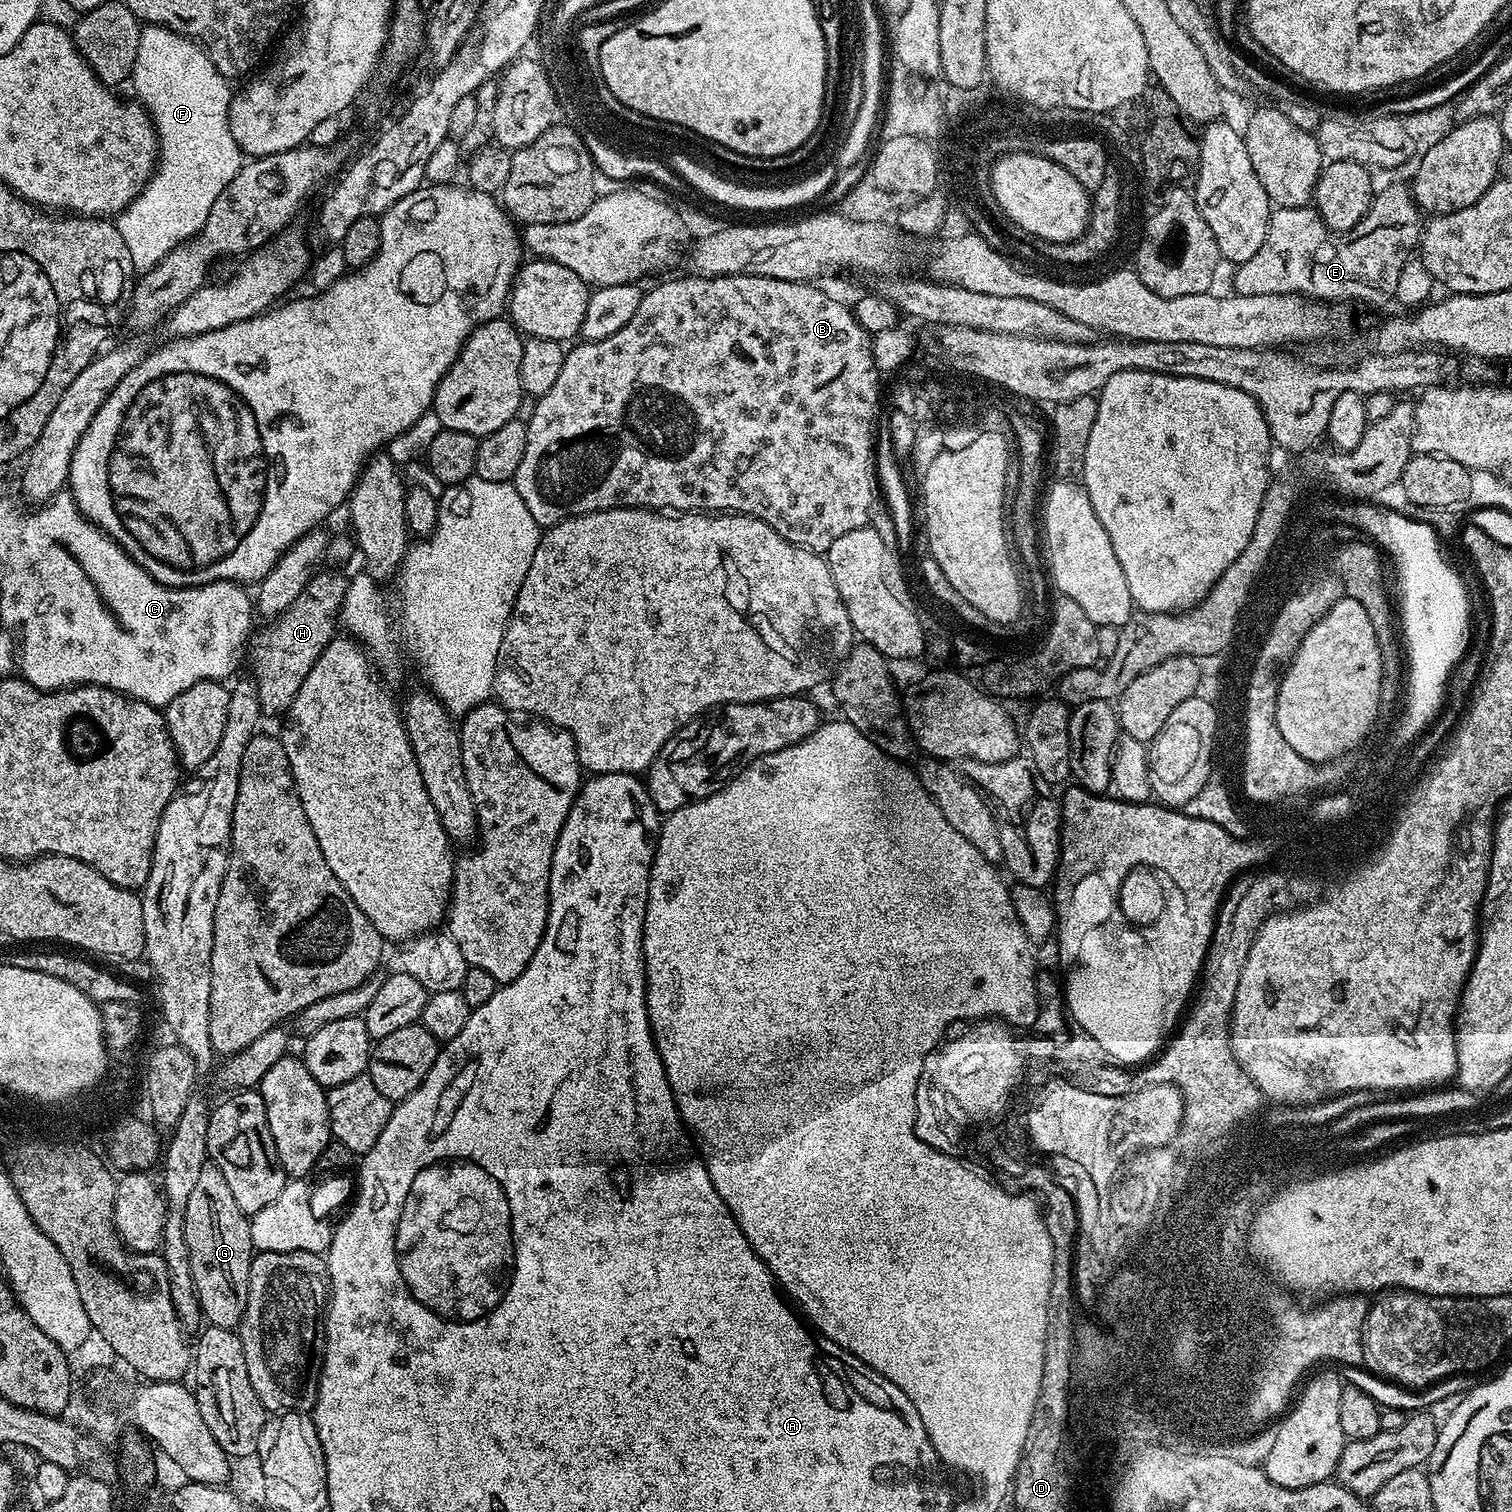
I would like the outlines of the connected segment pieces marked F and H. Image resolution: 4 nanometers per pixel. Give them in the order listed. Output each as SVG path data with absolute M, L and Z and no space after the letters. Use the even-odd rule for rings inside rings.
M144 24L138 38L138 58L134 62L131 84L139 103L152 117L152 125L160 141L160 155L148 185L140 191L138 198L134 198L134 202L118 213L114 223L122 234L122 242L126 242L126 250L130 250L133 269L143 274L158 266L166 254L173 252L179 244L185 244L191 236L200 233L202 226L206 226L210 206L214 206L218 194L230 186L230 178L238 174L242 153L238 142L234 142L234 134L230 134L228 121L233 89L228 88L229 81L216 69L214 62L210 62L196 41L157 24Z
M317 571L288 609L267 625L270 627L251 639L248 648L250 674L258 687L259 708L263 717L278 718L287 713L306 674L313 669L330 641L335 639L348 581L346 576L336 572Z

